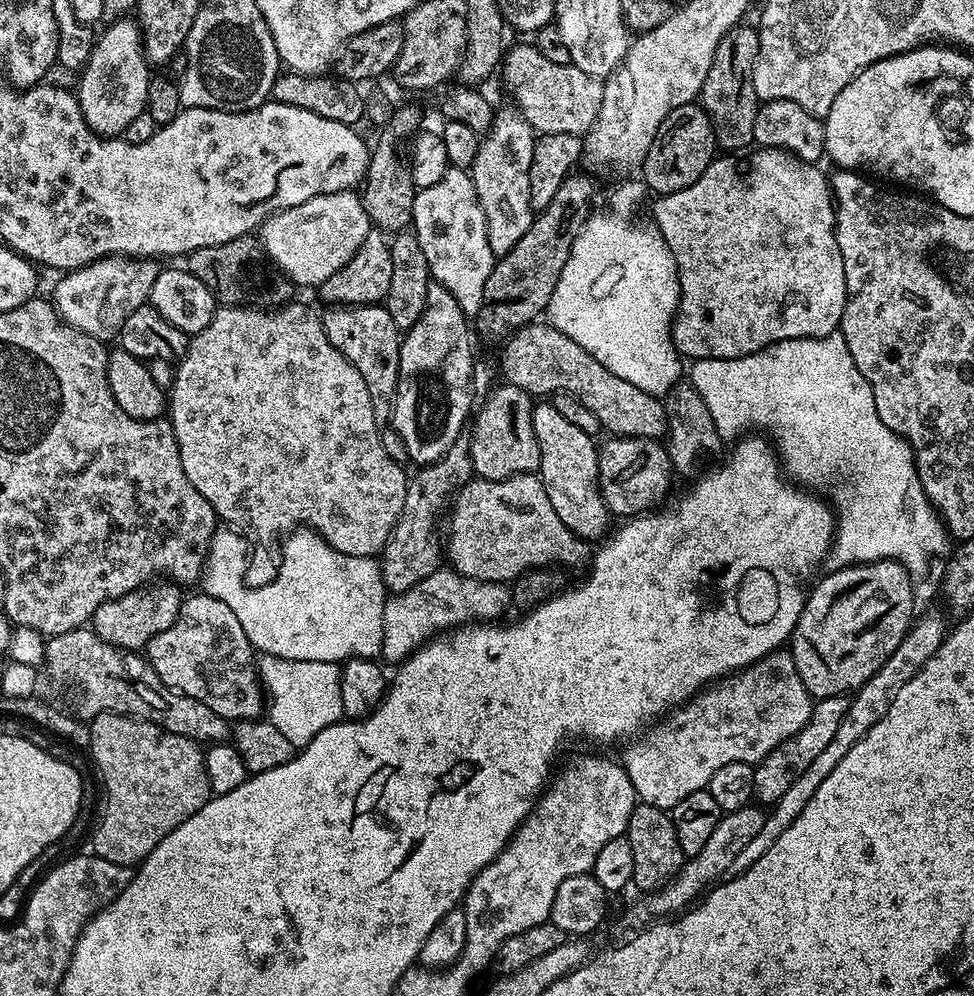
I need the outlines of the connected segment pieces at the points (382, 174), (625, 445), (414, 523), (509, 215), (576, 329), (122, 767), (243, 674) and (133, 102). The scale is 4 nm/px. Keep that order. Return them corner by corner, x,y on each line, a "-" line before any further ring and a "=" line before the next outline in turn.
400,108
391,113
387,124
383,125
380,136
380,141
374,144
368,158
368,174
364,178
362,185
362,199
364,202
364,209
368,215
368,219
372,221
373,225
379,231
385,234
397,234
405,231
412,223
412,207
414,206
414,198
417,194
416,183
412,181
412,175
408,169
407,159
399,152
400,140
407,141
409,138
421,131
422,124
420,124
420,112
416,108
=
612,436
605,444
599,445
598,451
600,493
613,517
639,516
653,511
657,505
669,499
674,469
667,447
660,440
651,440
645,436
=
456,440
442,458
438,458
433,464
423,465
416,472
416,476
414,474
408,481
402,514
392,527
390,538
378,560
385,589
392,594
410,590
411,587
417,586
418,582
442,568
442,540
441,537
440,540
436,537
436,527
439,524
441,527
442,517
454,494
460,491
462,485
473,479
468,440
=
507,106
495,113
492,125
483,133
478,154
474,158
470,169
474,190
478,194
478,202
482,206
482,214
486,214
486,234
490,238
490,250
496,257
502,257
530,230
534,219
534,213
530,206
530,162
534,162
534,146
538,139
536,129
530,126
519,108
=
643,179
624,180
612,196
609,212
596,210
589,215
578,238
574,238
566,266
562,266
546,316
554,327
566,334
566,338
574,338
582,350
598,358
610,374
618,374
618,378
626,378
626,382
638,386
638,390
646,390
651,396
662,398
682,380
682,357
672,341
672,317
680,301
680,283
674,254
670,254
670,246
666,246
655,223
635,224
631,220
632,207
643,198
644,192
646,185
=
104,712
101,716
91,717
89,732
90,753
92,752
93,758
96,759
96,768
100,771
101,778
104,779
104,792
108,795
108,801
104,804
104,817
101,818
100,825
97,826
96,833
92,836
91,851
97,856
106,858
106,862
114,862
125,866
139,865
148,857
150,850
154,850
154,846
158,846
158,842
162,842
162,838
166,838
166,834
170,834
170,830
182,826
182,822
186,822
186,818
190,818
190,814
202,810
202,806
213,795
213,790
206,778
204,752
197,741
187,740
185,736
179,736
178,734
170,734
164,728
159,728
148,720
137,720
135,716
123,716
113,712
=
207,594
199,595
200,596
185,595
180,602
180,613
178,614
178,618
174,618
174,626
170,626
170,630
162,630
162,634
158,634
149,642
146,655
148,655
149,662
152,663
149,664
151,671
155,672
156,677
168,688
186,694
190,698
198,698
198,702
203,702
204,705
210,706
210,710
214,710
214,714
222,714
222,718
226,718
230,722
257,719
266,708
266,697
258,675
257,653
254,651
252,643
246,638
242,626
238,626
238,617
234,615
234,610
230,610
230,606
226,606
226,602
222,602
218,598
214,598
=
116,18
109,24
112,25
101,36
99,33
95,37
90,58
79,73
78,99
84,120
92,127
92,131
100,136
116,138
124,133
126,126
130,126
134,118
138,118
138,114
142,114
147,109
150,65
144,55
144,38
137,21
132,18

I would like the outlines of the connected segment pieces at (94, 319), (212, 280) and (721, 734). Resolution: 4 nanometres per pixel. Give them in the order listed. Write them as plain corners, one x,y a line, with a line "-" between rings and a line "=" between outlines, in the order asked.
104,256
100,260
95,260
93,264
86,265
85,268
68,270
63,273
64,276
56,284
56,289
50,295
51,303
56,312
60,315
64,323
98,338
102,342
108,342
108,339
115,337
119,333
122,322
138,310
138,306
148,303
148,295
154,286
154,278
158,278
161,265
152,258
129,258
126,256
=
252,234
239,236
218,246
206,246
189,252
186,257
186,267
224,306
275,310
293,299
292,281
272,263
268,253
264,251
264,245
=
791,651
771,652
749,668
741,668
735,674
729,674
723,680
697,692
687,704
677,707
667,719
657,723
635,742
629,743
622,763
637,797
643,803
671,810
689,794
705,791
710,778
714,778
714,773
722,770
722,766
730,766
730,762
755,766
765,760
770,750
774,750
788,738
794,738
794,734
798,734
798,730
802,730
802,726
810,722
813,703
814,698
806,690
798,674
798,666
794,666

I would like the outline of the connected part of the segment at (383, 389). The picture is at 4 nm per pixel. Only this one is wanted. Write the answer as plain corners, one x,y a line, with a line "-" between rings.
345,304
329,307
327,311
322,316
326,338
330,338
332,345
356,367
358,374
362,374
366,390
370,390
370,402
374,406
376,425
380,427
382,446
386,446
386,454
390,454
394,462
403,465
408,460
408,451
395,428
389,426
392,423
392,402
396,399
396,383
400,373
402,332
380,304

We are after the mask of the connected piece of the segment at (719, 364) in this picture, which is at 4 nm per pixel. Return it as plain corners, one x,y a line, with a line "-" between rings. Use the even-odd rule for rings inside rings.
839,331
822,338
783,340
749,356
729,360
694,360
690,367
690,382
694,390
702,394
702,402
710,409
710,418
714,418
721,438
740,438
749,430
772,432
771,439
783,471
797,485
808,490
832,488
836,530
827,563
832,564
833,569
875,560
897,560
912,577
920,578
931,572
939,573
945,567
950,556
950,533
929,502
922,482
902,476
912,448
900,433
890,430
890,426
878,418
870,382
866,382
858,366
854,366
850,346
846,346

